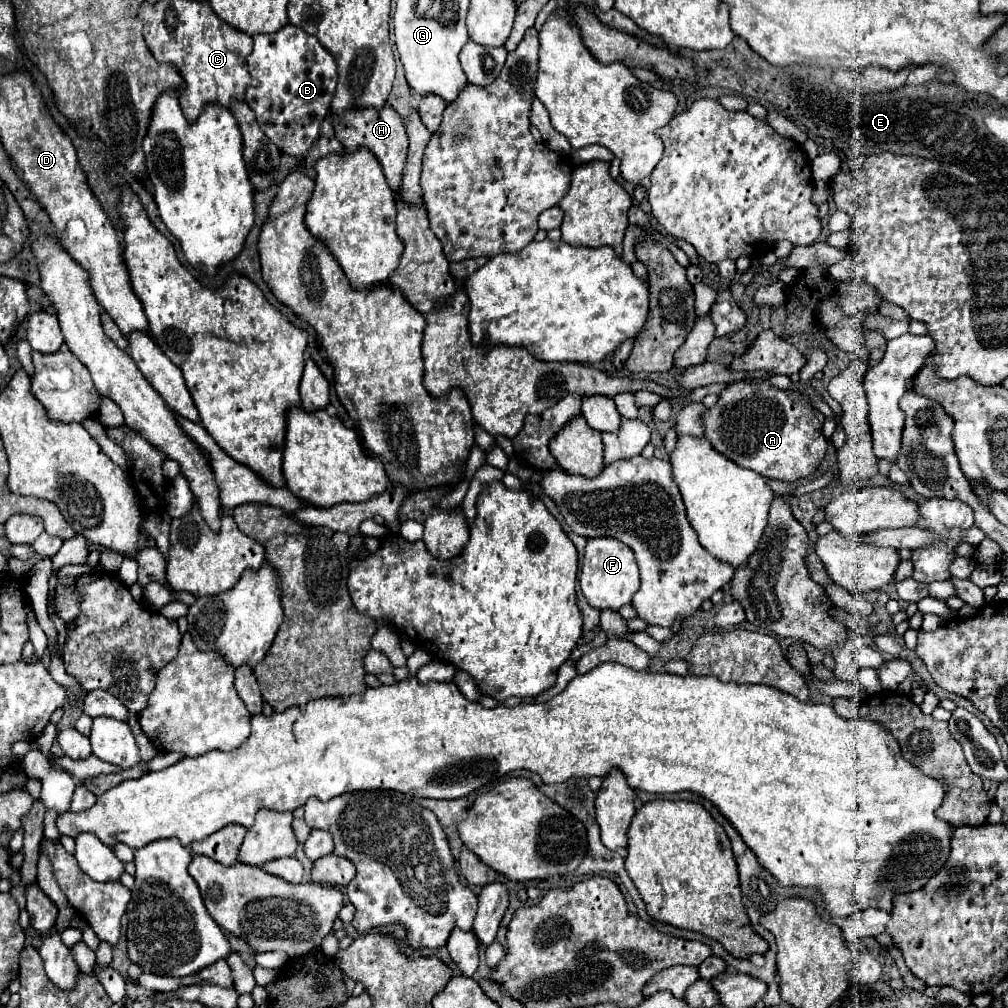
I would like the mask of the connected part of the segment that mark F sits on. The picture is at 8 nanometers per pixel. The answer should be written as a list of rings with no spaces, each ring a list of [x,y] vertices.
[[[589,538],[583,556],[579,586],[593,608],[619,612],[625,604],[631,604],[633,594],[639,590],[639,568],[633,550],[615,538]]]

